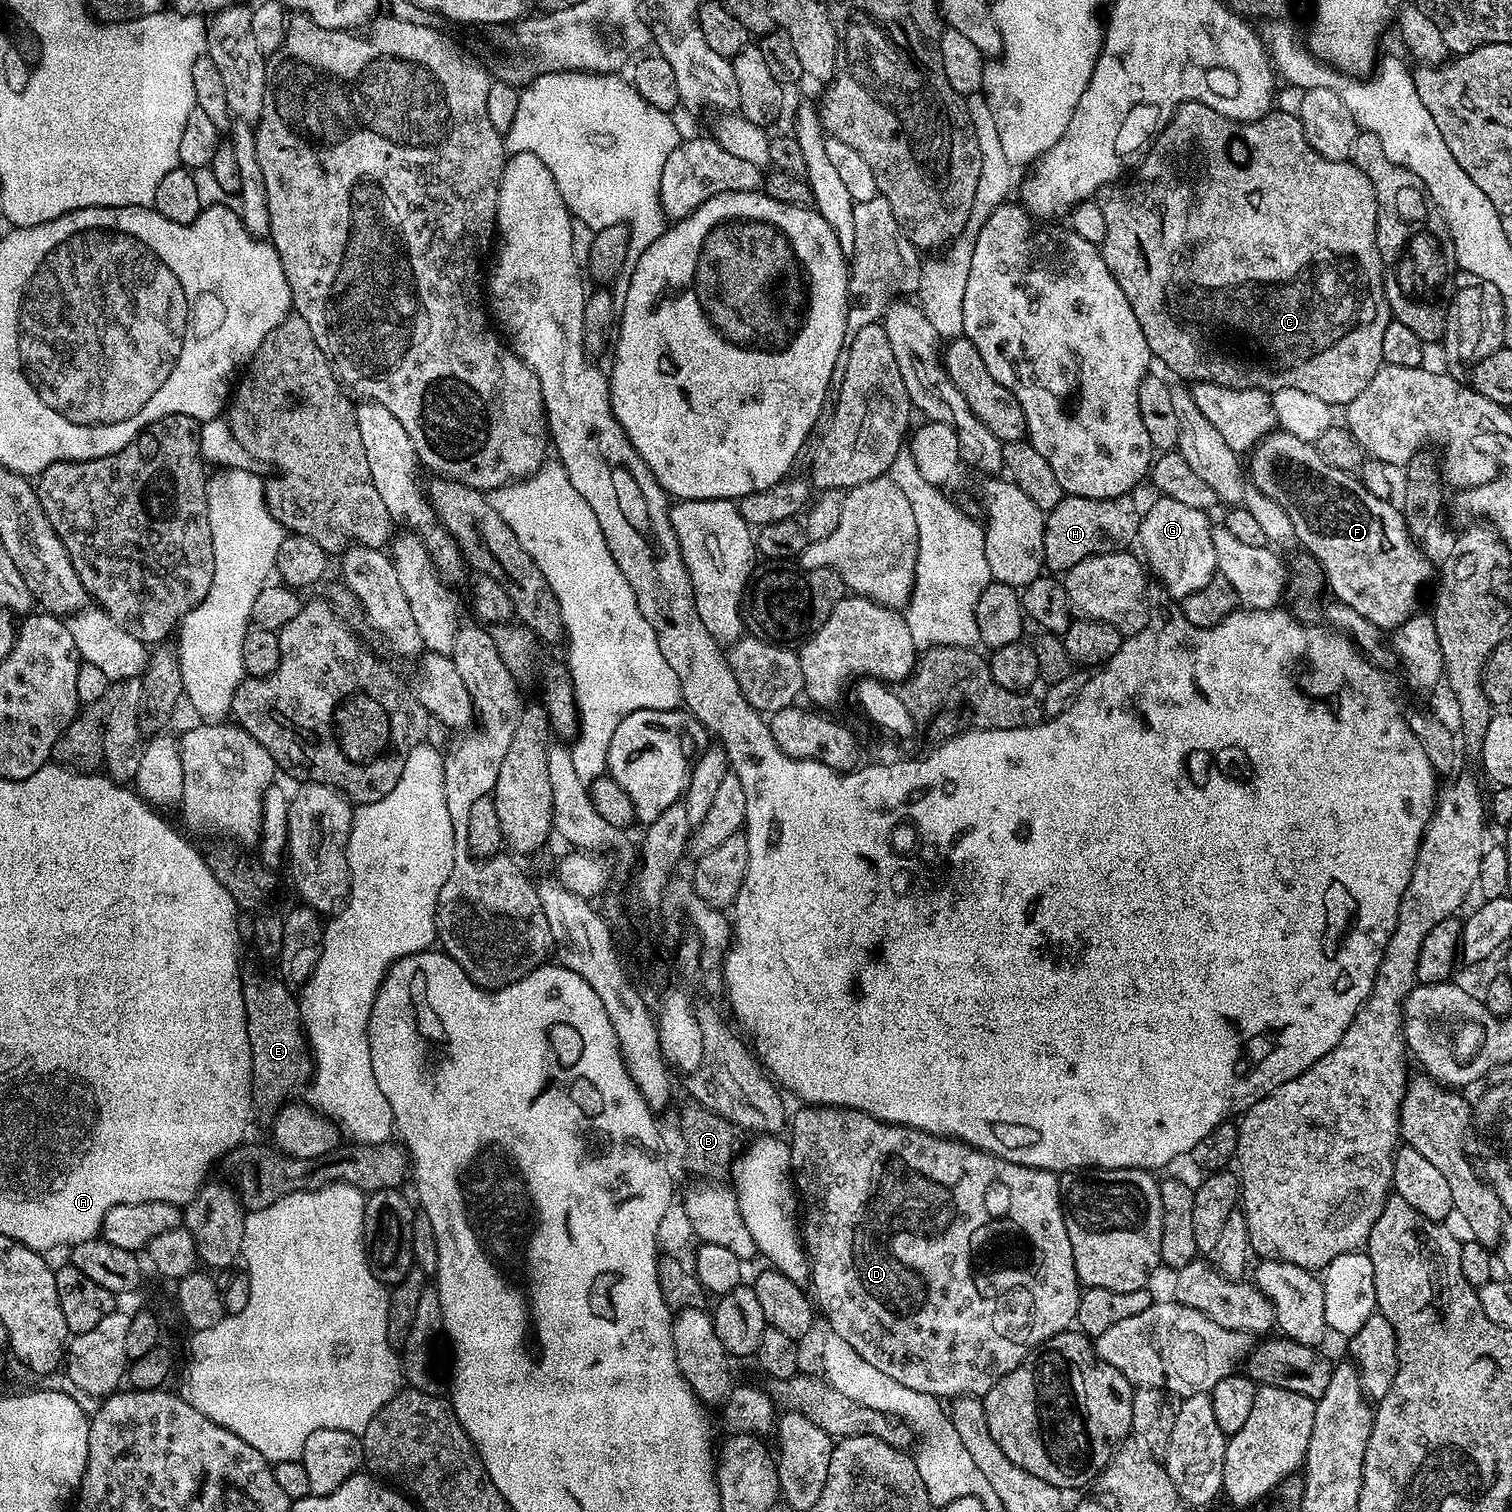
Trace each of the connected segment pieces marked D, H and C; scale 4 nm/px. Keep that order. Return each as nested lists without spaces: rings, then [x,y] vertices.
[[[800,1106],[793,1116],[791,1113],[790,1132],[791,1128],[792,1175],[802,1205],[802,1239],[808,1254],[810,1292],[815,1307],[820,1312],[828,1312],[831,1335],[850,1342],[850,1346],[854,1346],[854,1350],[858,1350],[858,1354],[866,1358],[874,1370],[882,1370],[882,1374],[890,1374],[894,1382],[902,1382],[902,1386],[910,1386],[910,1390],[920,1392],[926,1388],[928,1372],[942,1372],[942,1368],[948,1368],[948,1364],[956,1360],[954,1354],[972,1352],[972,1366],[962,1366],[962,1382],[934,1382],[934,1396],[980,1398],[1003,1376],[1010,1374],[1010,1370],[1017,1368],[1040,1344],[1054,1338],[1054,1334],[1067,1332],[1073,1327],[1082,1285],[1074,1270],[1074,1250],[1070,1250],[1070,1234],[1066,1234],[1064,1202],[1057,1173],[1010,1162],[947,1136],[935,1136],[901,1124],[888,1124],[885,1120],[865,1112],[855,1112],[852,1108]]]
[[[1065,495],[1058,506],[1054,506],[1052,512],[1047,513],[1045,519],[1045,560],[1044,563],[1053,573],[1063,574],[1073,568],[1078,562],[1082,562],[1091,556],[1097,556],[1103,552],[1122,552],[1129,547],[1128,544],[1137,539],[1140,534],[1141,509],[1136,509],[1131,495],[1118,498],[1106,498],[1105,500],[1091,500],[1081,496]]]
[[[1183,100],[1174,110],[1170,122],[1156,135],[1148,151],[1144,153],[1134,175],[1136,175],[1136,180],[1130,181],[1129,184],[1121,183],[1119,186],[1108,186],[1099,193],[1098,203],[1102,210],[1102,218],[1106,218],[1106,238],[1103,244],[1099,245],[1099,249],[1104,256],[1110,274],[1114,274],[1114,282],[1118,282],[1118,286],[1122,286],[1122,294],[1126,294],[1126,302],[1130,302],[1130,310],[1134,310],[1134,318],[1138,318],[1138,326],[1142,326],[1142,334],[1146,334],[1146,346],[1150,346],[1153,357],[1157,361],[1161,360],[1176,375],[1176,378],[1184,382],[1205,380],[1231,388],[1262,388],[1265,390],[1293,388],[1294,390],[1303,390],[1306,394],[1314,394],[1314,398],[1322,398],[1322,402],[1333,406],[1339,406],[1339,404],[1340,406],[1347,406],[1351,400],[1358,398],[1358,394],[1362,394],[1362,390],[1366,390],[1366,386],[1370,386],[1374,374],[1384,364],[1382,338],[1386,326],[1394,317],[1384,289],[1384,263],[1380,257],[1380,251],[1376,248],[1376,219],[1378,218],[1376,191],[1370,178],[1366,178],[1366,174],[1357,164],[1353,164],[1351,159],[1327,160],[1322,158],[1322,154],[1315,152],[1310,146],[1310,142],[1306,142],[1304,131],[1298,127],[1298,116],[1295,111],[1279,112],[1279,110],[1273,110],[1261,120],[1241,122],[1231,120],[1214,110],[1210,110],[1210,106],[1206,106],[1202,102]]]

